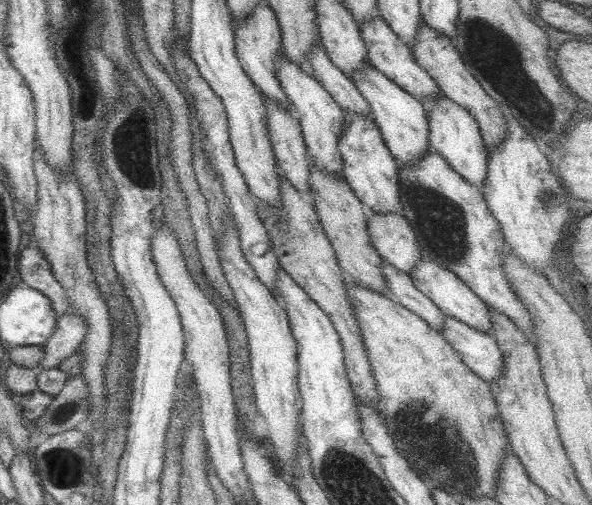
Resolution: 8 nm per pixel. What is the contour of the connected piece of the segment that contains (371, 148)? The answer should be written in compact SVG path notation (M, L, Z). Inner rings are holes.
M343 112L343 124L338 138L338 155L341 163L341 177L349 185L352 193L363 203L367 211L377 214L399 213L398 203L398 163L388 153L381 133L373 119Z

